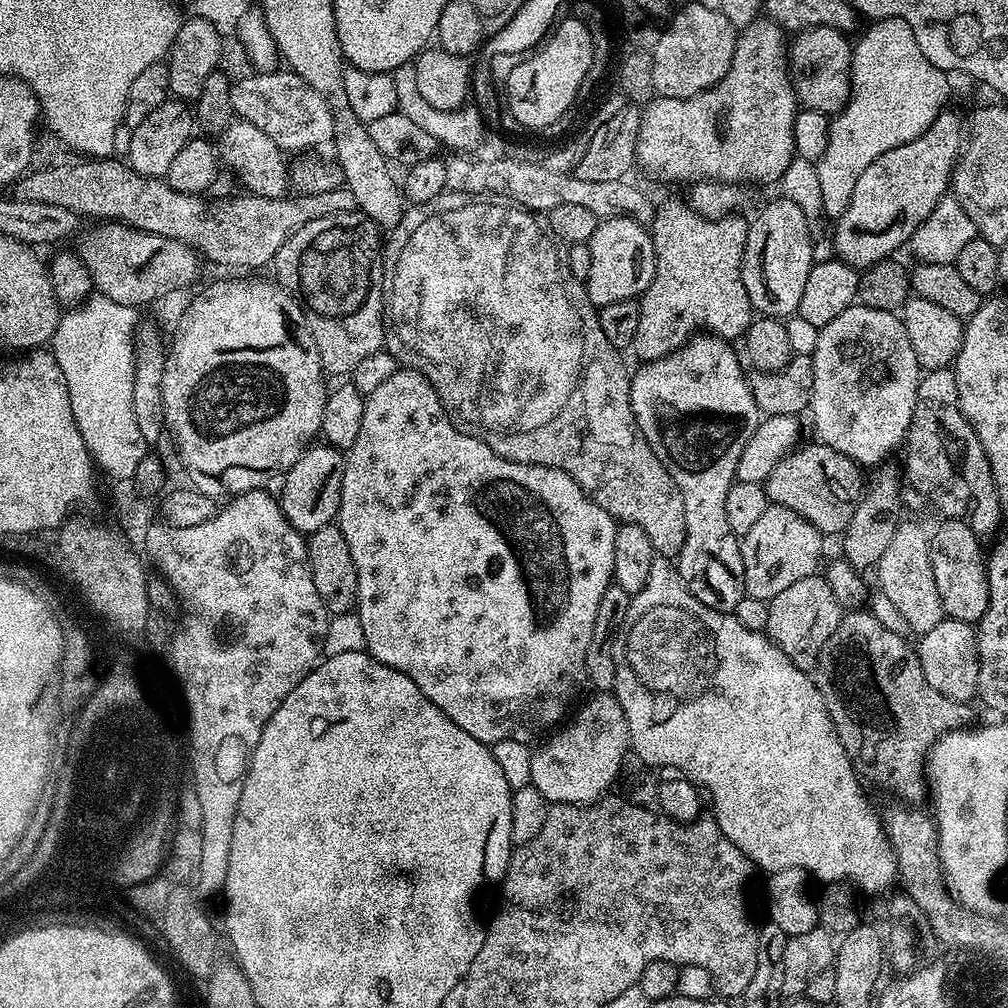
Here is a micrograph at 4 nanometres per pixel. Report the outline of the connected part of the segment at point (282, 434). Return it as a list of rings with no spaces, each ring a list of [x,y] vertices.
[[[236,274],[233,280],[215,280],[208,282],[208,292],[192,304],[192,312],[184,316],[184,324],[180,324],[180,332],[176,332],[176,348],[166,348],[172,360],[165,360],[162,374],[162,401],[165,402],[165,422],[176,448],[180,451],[180,460],[188,471],[191,487],[204,492],[210,497],[231,498],[242,492],[254,492],[268,486],[272,479],[283,477],[284,473],[298,462],[298,458],[321,435],[320,423],[324,413],[326,373],[320,366],[320,351],[312,337],[312,331],[304,317],[300,301],[292,293],[281,288],[275,279],[255,280],[252,274]]]

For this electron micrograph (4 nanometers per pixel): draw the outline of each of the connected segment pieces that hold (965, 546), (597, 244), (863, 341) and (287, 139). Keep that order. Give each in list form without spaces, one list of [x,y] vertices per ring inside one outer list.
[[[947,518],[939,521],[936,532],[931,533],[930,566],[934,566],[934,583],[938,586],[938,598],[942,598],[944,615],[947,619],[966,622],[973,626],[979,624],[986,606],[990,602],[988,589],[988,565],[985,549],[980,549],[981,537],[966,526]]]
[[[610,216],[597,223],[587,244],[590,246],[590,274],[586,291],[596,309],[610,306],[610,302],[636,300],[644,295],[656,269],[652,234],[645,225],[629,216]]]
[[[856,303],[834,318],[834,321],[827,323],[824,328],[817,331],[814,350],[812,350],[811,358],[814,366],[814,390],[811,391],[811,402],[809,404],[810,417],[816,428],[815,436],[819,443],[826,444],[839,453],[846,454],[847,457],[855,461],[861,467],[869,468],[877,467],[885,463],[895,449],[896,451],[903,445],[907,439],[909,426],[913,420],[914,406],[917,402],[917,386],[920,383],[922,369],[917,361],[917,355],[914,354],[913,346],[910,344],[909,335],[906,332],[903,319],[893,312],[884,310],[875,310],[874,307],[866,307],[861,303]]]
[[[277,70],[253,71],[251,75],[242,77],[240,81],[237,79],[232,85],[230,102],[233,113],[239,119],[258,126],[288,154],[316,150],[319,144],[327,145],[331,141],[334,122],[328,103],[322,98],[322,94],[314,94],[314,90],[310,90],[310,86],[306,86],[306,82],[298,78],[298,74],[291,70]]]

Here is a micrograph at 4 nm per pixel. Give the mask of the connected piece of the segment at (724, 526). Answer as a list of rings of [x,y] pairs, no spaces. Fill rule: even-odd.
[[[696,334],[676,352],[641,363],[640,369],[631,373],[630,406],[634,410],[636,429],[644,435],[646,442],[650,442],[654,454],[658,454],[658,462],[666,466],[670,478],[674,478],[682,494],[686,542],[682,542],[678,557],[681,578],[698,602],[719,612],[735,613],[738,602],[742,602],[746,593],[740,553],[741,537],[730,530],[730,521],[726,519],[726,494],[730,494],[730,486],[737,481],[738,458],[742,458],[742,450],[746,450],[750,434],[754,434],[759,426],[762,413],[754,402],[754,394],[744,372],[745,365],[738,352],[736,357],[732,347],[729,341],[721,337]]]

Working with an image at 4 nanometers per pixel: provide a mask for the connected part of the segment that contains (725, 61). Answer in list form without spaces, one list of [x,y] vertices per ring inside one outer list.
[[[698,2],[688,4],[680,13],[673,15],[661,31],[656,47],[651,49],[654,62],[654,86],[656,96],[666,98],[690,98],[707,88],[713,88],[730,70],[730,62],[734,58],[734,46],[738,30],[720,10],[710,10],[710,6],[702,6]]]

